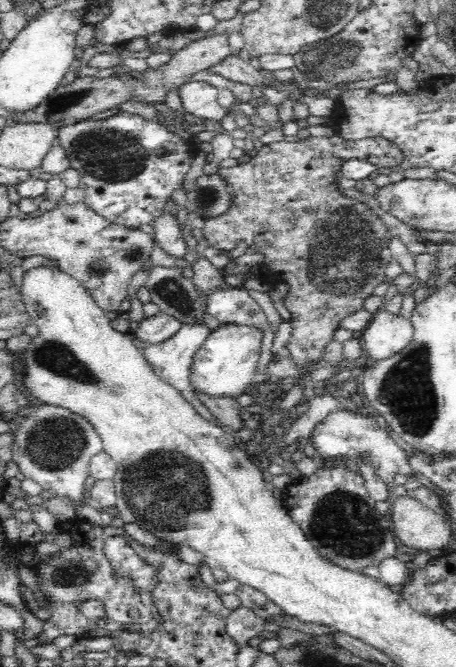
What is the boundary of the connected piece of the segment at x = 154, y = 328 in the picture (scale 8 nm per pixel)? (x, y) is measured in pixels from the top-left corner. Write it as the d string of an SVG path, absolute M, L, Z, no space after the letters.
M161 310L139 322L133 335L148 345L156 344L164 342L175 332L178 332L180 325L181 322L174 318L174 315Z

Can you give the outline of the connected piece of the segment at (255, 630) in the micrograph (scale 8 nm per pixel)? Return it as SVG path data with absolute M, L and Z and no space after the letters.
M240 605L235 610L231 610L227 616L226 630L236 646L242 648L248 645L251 638L264 630L265 621L258 618L251 610Z

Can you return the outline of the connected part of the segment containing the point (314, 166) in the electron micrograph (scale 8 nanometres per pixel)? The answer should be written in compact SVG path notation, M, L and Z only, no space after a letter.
M339 134L333 136L308 136L308 138L302 138L301 140L296 140L296 142L288 141L277 141L270 143L269 145L258 145L256 156L250 157L248 162L243 164L237 164L233 167L220 168L220 173L223 174L223 178L229 184L230 190L234 193L234 204L228 208L226 214L218 216L218 218L210 218L210 220L204 220L204 235L208 244L221 251L232 250L238 246L240 240L246 242L247 250L250 253L261 253L264 254L264 260L262 263L266 264L268 272L264 274L267 276L267 280L271 282L283 281L288 283L288 294L283 299L284 306L291 314L291 337L287 342L286 350L290 353L290 358L294 360L297 366L312 366L312 364L317 363L321 360L322 354L325 350L326 344L334 340L333 335L336 330L338 330L342 320L346 316L354 314L357 310L363 307L363 302L366 297L372 295L376 286L386 280L385 270L392 260L391 250L388 247L390 238L392 237L390 231L386 228L386 225L380 220L380 217L374 214L364 203L358 201L357 199L351 199L346 195L342 194L338 184L336 183L336 174L341 168L341 164L348 160L360 160L368 161L372 164L380 165L383 171L389 171L390 169L398 166L402 160L404 160L404 153L402 149L396 146L396 143L389 141L384 137L376 138L363 138L360 140L350 140L345 139Z

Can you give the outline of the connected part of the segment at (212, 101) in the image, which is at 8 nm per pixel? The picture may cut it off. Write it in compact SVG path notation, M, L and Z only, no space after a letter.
M206 81L187 82L179 90L182 109L198 118L220 123L226 109L218 103L219 90Z

